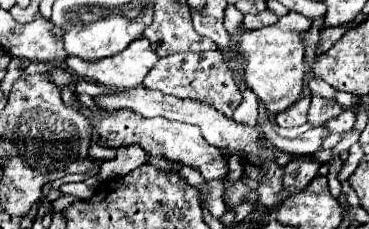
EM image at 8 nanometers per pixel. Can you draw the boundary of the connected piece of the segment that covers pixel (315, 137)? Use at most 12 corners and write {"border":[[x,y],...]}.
{"border":[[271,120],[261,124],[263,138],[279,152],[307,156],[317,152],[327,134],[323,126],[297,138],[283,138]]}

